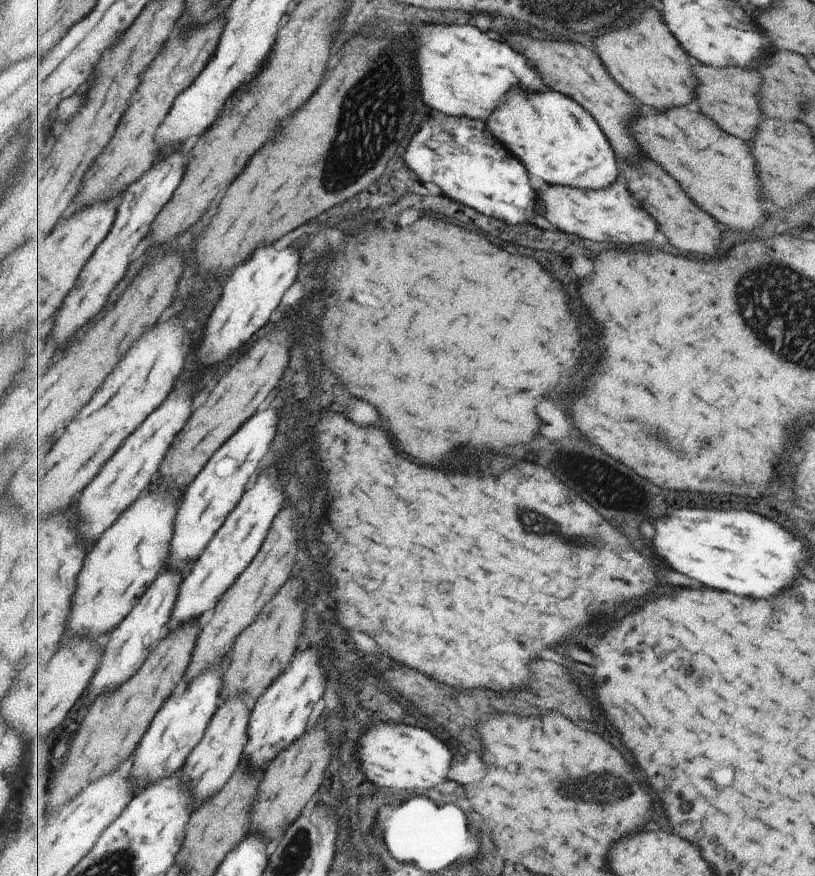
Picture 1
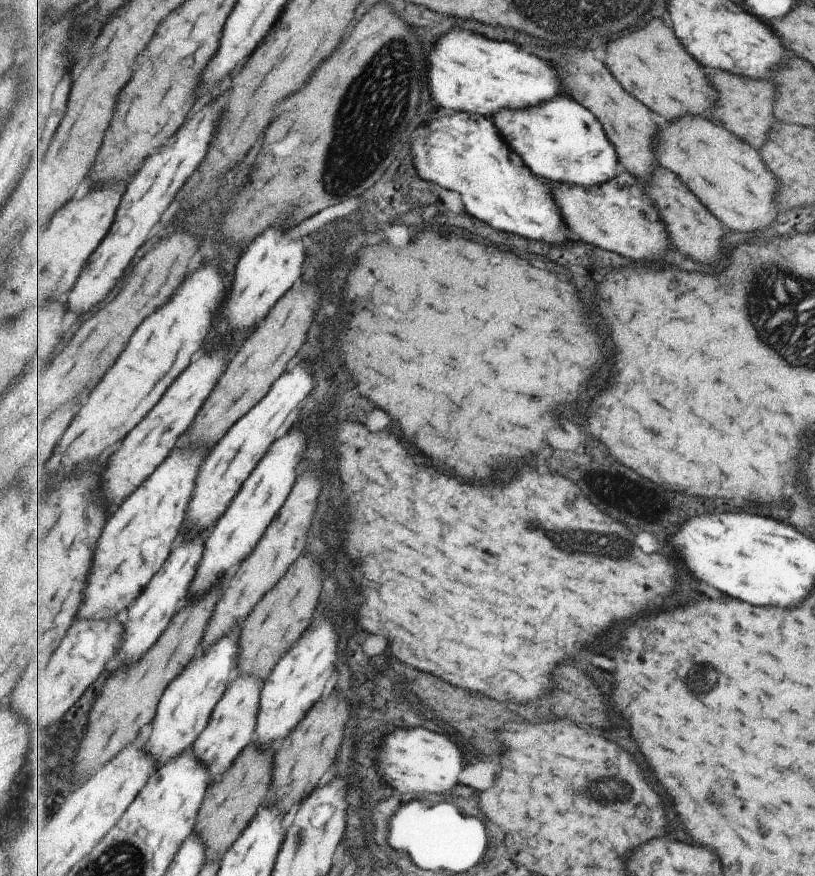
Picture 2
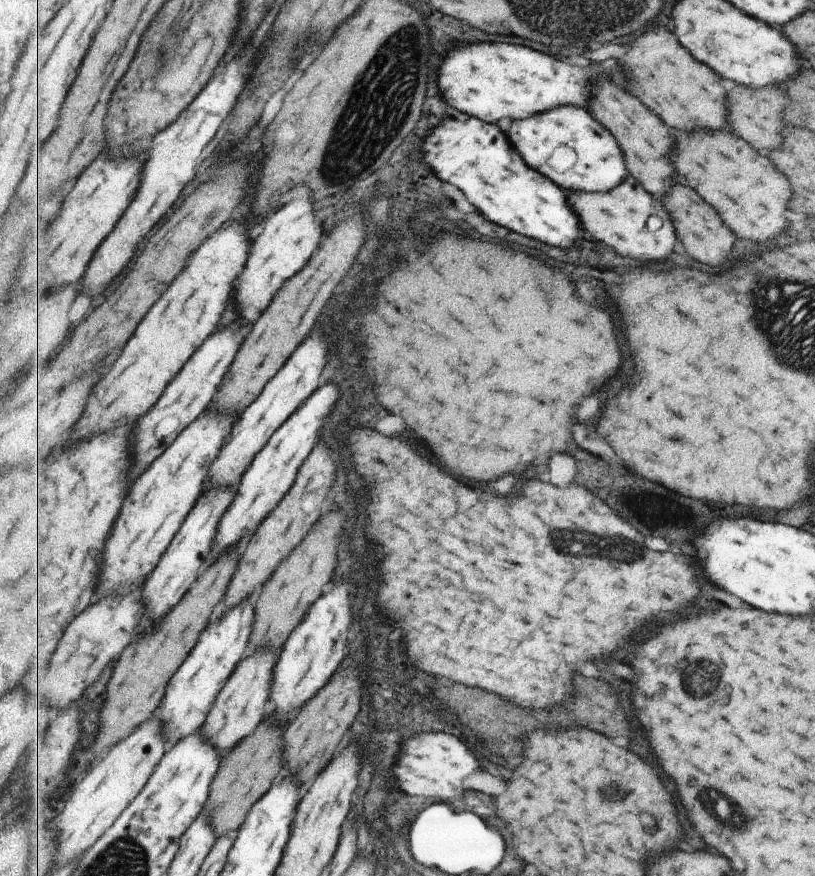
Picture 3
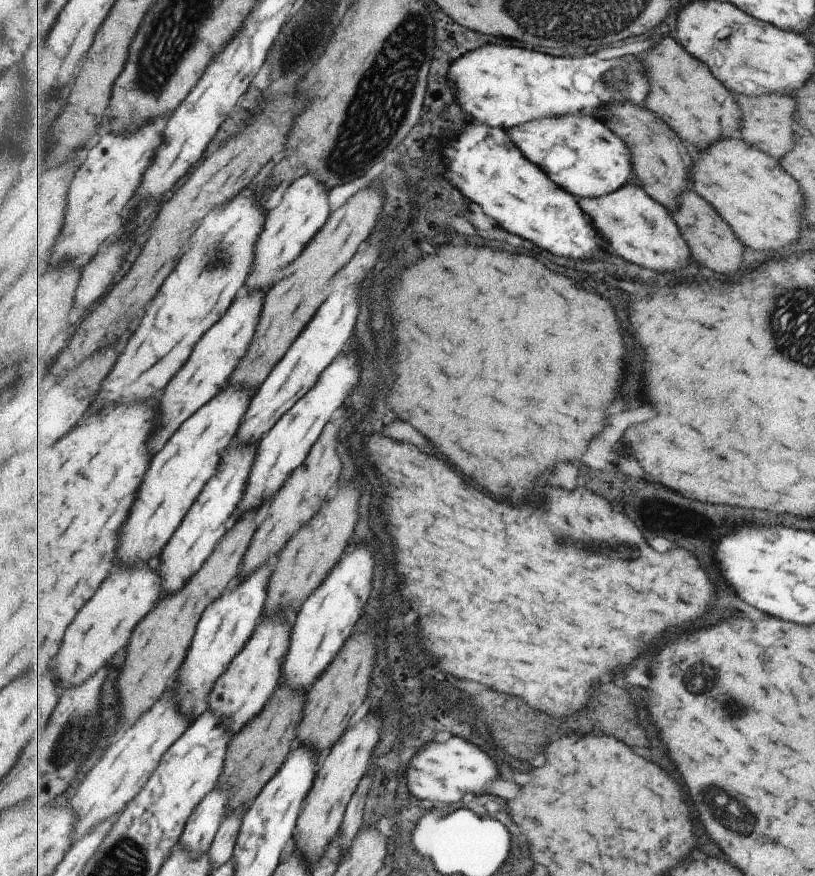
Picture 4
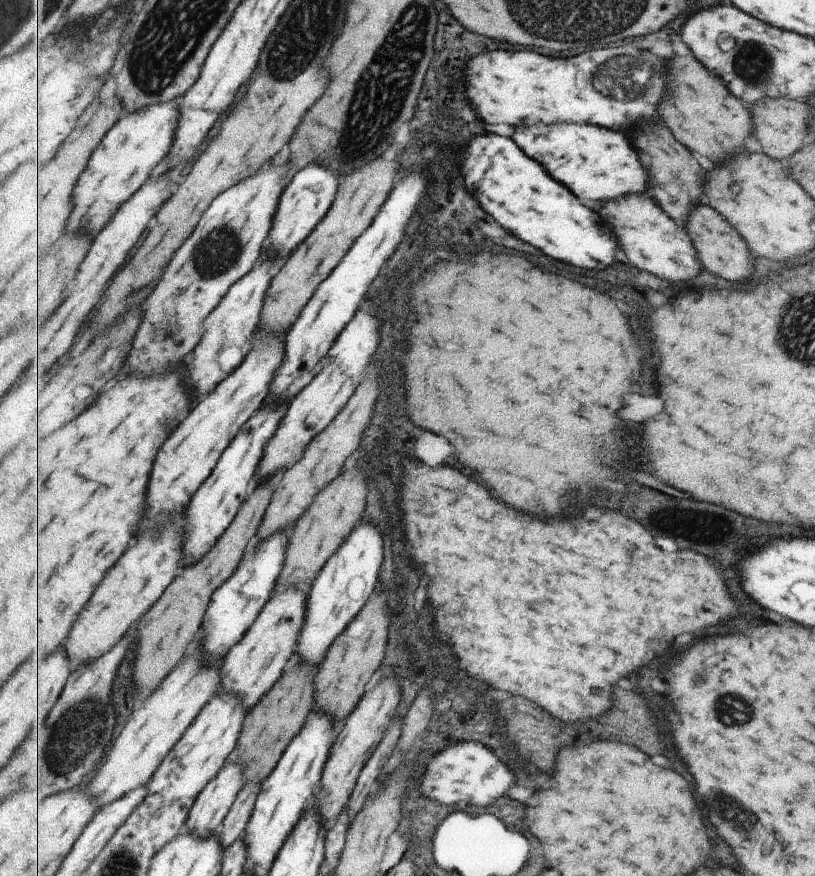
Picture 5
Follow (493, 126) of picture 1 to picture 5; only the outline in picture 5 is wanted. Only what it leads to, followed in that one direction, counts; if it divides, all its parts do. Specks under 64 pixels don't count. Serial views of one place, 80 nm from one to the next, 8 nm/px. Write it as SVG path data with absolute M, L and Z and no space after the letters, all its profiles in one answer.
M555 124L555 126L527 126L523 130L515 132L515 142L517 146L523 146L523 152L531 154L531 158L543 162L559 182L563 182L567 188L575 190L583 202L605 202L611 198L621 198L627 194L637 194L637 192L648 192L649 176L639 160L640 154L633 146L632 141L622 134L621 131L607 130L603 126L593 126L593 124Z

